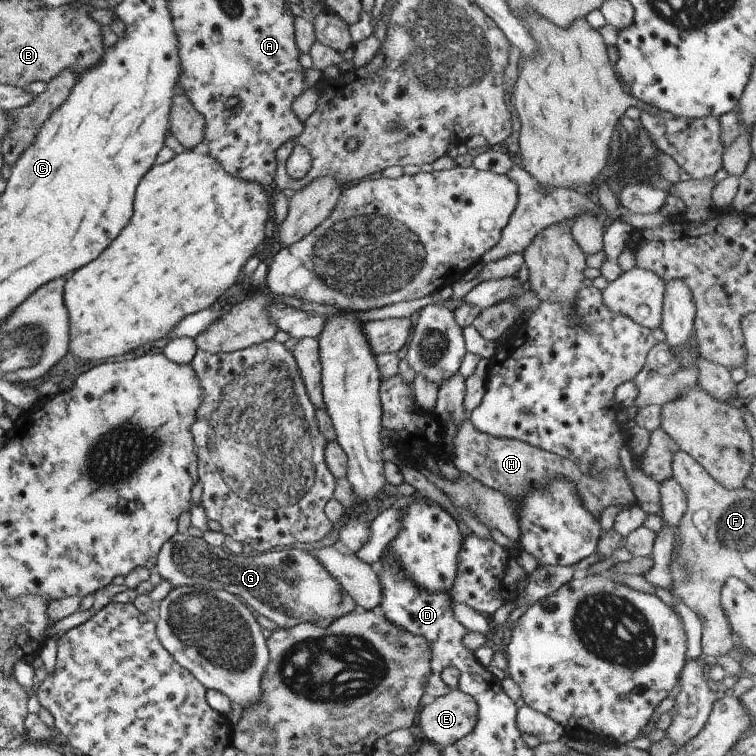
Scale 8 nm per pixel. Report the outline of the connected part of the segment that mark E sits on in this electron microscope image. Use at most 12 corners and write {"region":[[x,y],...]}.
{"region":[[455,689],[421,708],[417,728],[442,750],[471,732],[476,705]]}

